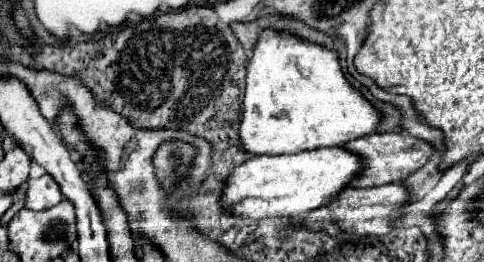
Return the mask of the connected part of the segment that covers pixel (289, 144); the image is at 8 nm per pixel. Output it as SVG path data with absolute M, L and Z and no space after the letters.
M279 29L261 31L255 43L253 55L247 63L243 107L245 111L241 115L239 135L243 147L253 155L293 155L319 147L341 147L355 137L375 133L383 121L383 113L345 79L337 49Z

